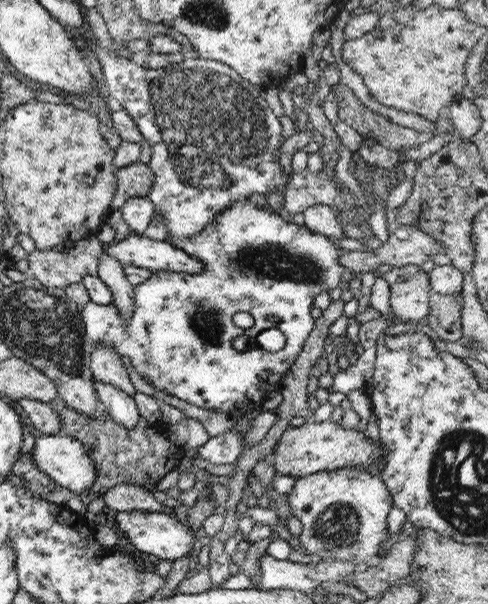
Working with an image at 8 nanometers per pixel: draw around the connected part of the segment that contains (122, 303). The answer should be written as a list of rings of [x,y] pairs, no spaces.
[[[101,252],[97,264],[97,277],[111,292],[111,305],[117,309],[121,318],[129,320],[134,310],[133,286],[126,280],[123,265]]]

